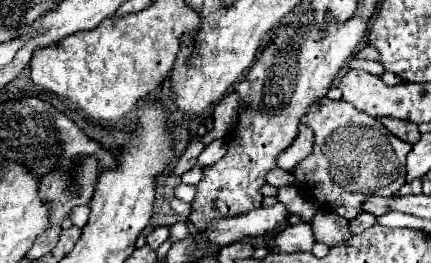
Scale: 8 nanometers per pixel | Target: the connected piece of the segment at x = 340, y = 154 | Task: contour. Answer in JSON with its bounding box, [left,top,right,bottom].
[292,97,412,219]

